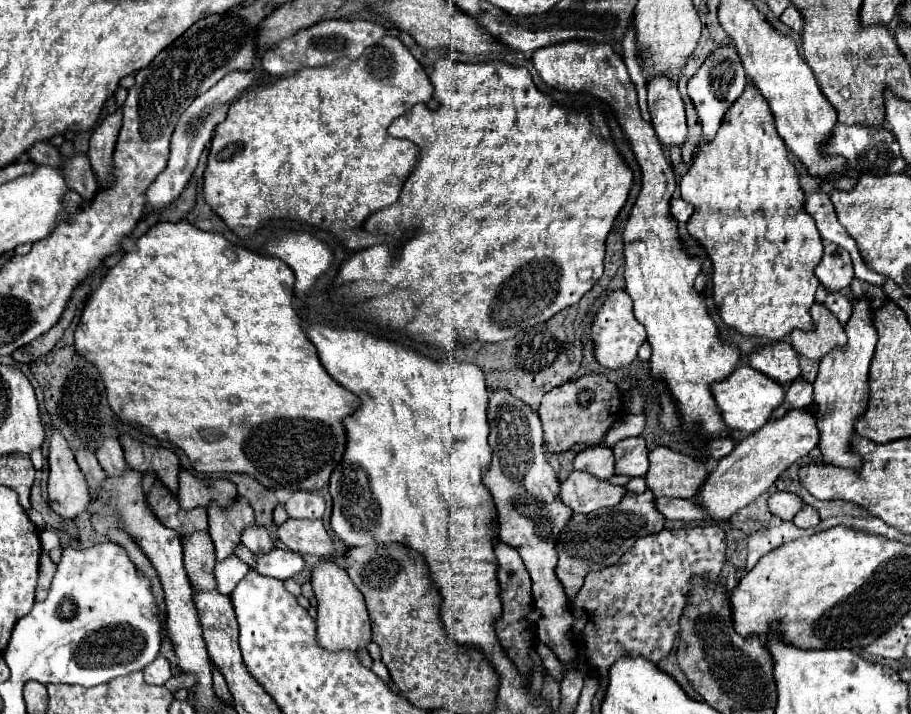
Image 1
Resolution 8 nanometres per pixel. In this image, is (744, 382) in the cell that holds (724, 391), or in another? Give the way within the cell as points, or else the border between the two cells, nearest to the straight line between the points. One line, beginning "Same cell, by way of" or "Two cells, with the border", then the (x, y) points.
Same cell, by way of (737, 392)

